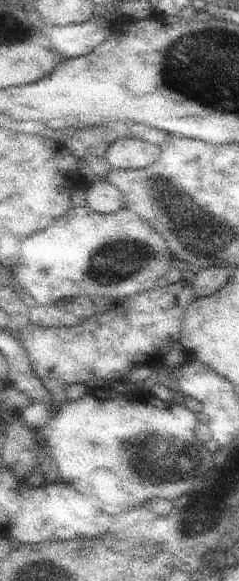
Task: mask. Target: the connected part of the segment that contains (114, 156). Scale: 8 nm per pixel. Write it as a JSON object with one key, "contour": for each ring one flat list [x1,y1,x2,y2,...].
{"contour":[[120,138,109,145,105,158,113,169,146,169,159,155,159,145,141,139]]}

